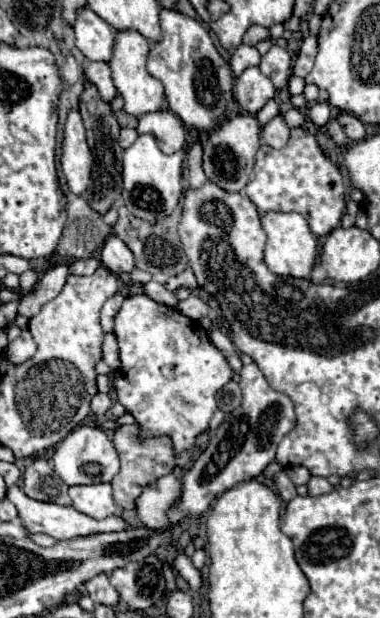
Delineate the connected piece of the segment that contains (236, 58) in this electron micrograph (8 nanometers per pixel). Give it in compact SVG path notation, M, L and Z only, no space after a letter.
M241 44L229 58L229 66L233 70L235 76L239 76L245 68L249 66L257 66L261 60L261 54L255 50L255 46L247 46L247 44Z

